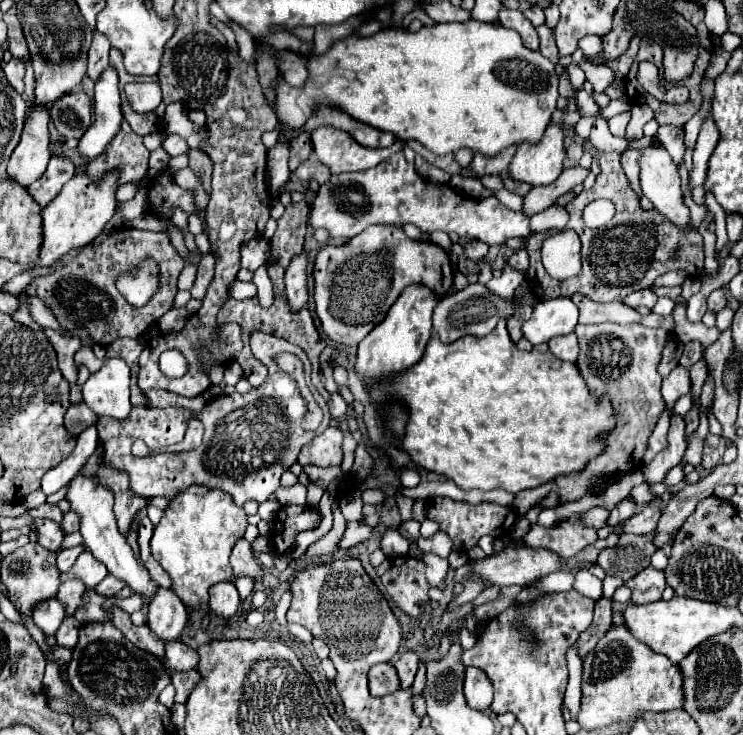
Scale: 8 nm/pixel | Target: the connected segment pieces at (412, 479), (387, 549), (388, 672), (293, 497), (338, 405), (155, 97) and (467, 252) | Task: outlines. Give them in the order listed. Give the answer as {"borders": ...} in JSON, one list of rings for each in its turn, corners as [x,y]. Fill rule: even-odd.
{"borders":[[[[403,469],[403,471],[401,471],[401,483],[403,483],[403,487],[417,487],[420,480],[420,473],[417,469]]],[[[387,529],[381,539],[381,551],[387,557],[405,555],[409,551],[409,541],[405,537],[401,537],[401,533],[397,529]]],[[[377,663],[369,669],[369,691],[371,695],[383,697],[399,689],[399,677],[391,663]]],[[[294,485],[291,487],[279,487],[275,493],[275,498],[279,500],[281,506],[285,505],[303,505],[307,507],[307,487],[305,485]]],[[[333,393],[331,395],[331,400],[327,403],[328,408],[333,409],[332,418],[336,419],[338,417],[342,417],[345,415],[345,412],[347,410],[347,404],[345,400],[339,395],[338,393]],[[342,409],[342,411],[341,411]]],[[[129,83],[125,93],[133,111],[153,111],[161,103],[159,83]]],[[[469,241],[467,245],[461,246],[458,243],[452,244],[451,252],[454,254],[463,254],[471,261],[481,261],[487,255],[489,245],[483,241]]]]}

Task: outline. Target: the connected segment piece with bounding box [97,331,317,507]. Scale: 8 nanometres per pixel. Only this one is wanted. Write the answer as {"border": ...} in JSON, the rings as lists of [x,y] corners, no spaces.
{"border":[[[257,331],[255,335],[251,335],[249,343],[251,343],[253,355],[269,369],[269,375],[267,375],[265,383],[259,385],[257,389],[251,389],[245,395],[239,395],[239,393],[219,395],[211,403],[207,403],[203,407],[203,411],[199,411],[199,421],[203,421],[203,425],[205,425],[205,435],[203,435],[203,443],[197,449],[183,451],[183,453],[159,453],[157,451],[157,453],[151,453],[147,457],[135,457],[131,453],[131,443],[135,439],[143,437],[143,435],[165,435],[165,439],[183,441],[183,435],[187,431],[189,417],[193,415],[189,409],[177,409],[177,407],[165,407],[165,409],[132,407],[133,411],[123,421],[115,421],[111,417],[101,417],[97,421],[99,439],[101,439],[103,449],[105,449],[105,455],[103,455],[105,457],[105,463],[109,467],[115,467],[119,471],[129,473],[129,487],[131,487],[131,491],[135,495],[139,495],[139,497],[155,497],[155,495],[161,495],[161,497],[173,499],[177,493],[189,489],[191,485],[203,485],[203,487],[209,487],[209,489],[221,489],[221,491],[229,493],[233,497],[233,503],[237,507],[243,507],[243,503],[249,501],[249,499],[255,499],[257,503],[263,503],[263,501],[267,501],[277,491],[281,475],[293,463],[297,463],[299,449],[305,443],[309,443],[317,433],[311,433],[311,431],[301,429],[301,425],[299,425],[299,393],[293,393],[293,395],[289,393],[287,395],[287,383],[285,383],[287,375],[281,373],[281,369],[277,369],[277,367],[273,369],[273,357],[275,357],[275,353],[289,351],[289,353],[295,353],[297,355],[299,347],[297,345],[291,345],[289,341],[283,341],[283,339],[277,339],[273,335],[267,335],[263,331]]]}

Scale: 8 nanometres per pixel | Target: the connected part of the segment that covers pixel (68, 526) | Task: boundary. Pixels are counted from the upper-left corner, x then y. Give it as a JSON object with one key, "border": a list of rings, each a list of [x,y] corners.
{"border":[[[73,511],[65,513],[65,517],[63,517],[63,525],[61,525],[61,527],[63,527],[67,533],[79,531],[79,525],[81,525],[81,519],[79,519],[77,513],[73,513]]]}

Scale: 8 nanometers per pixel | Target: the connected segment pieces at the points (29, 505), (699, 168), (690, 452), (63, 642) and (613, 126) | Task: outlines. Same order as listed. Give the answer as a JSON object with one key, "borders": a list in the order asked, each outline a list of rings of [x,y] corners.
{"borders":[[[[37,490],[23,499],[17,501],[17,504],[24,506],[26,509],[32,509],[46,503],[46,496],[42,490]]],[[[709,117],[703,123],[703,129],[699,133],[699,139],[697,139],[697,145],[695,145],[695,151],[693,151],[693,169],[689,173],[689,191],[693,187],[703,185],[705,175],[707,175],[707,161],[709,161],[709,157],[711,157],[715,145],[717,145],[717,139],[719,139],[719,131]]],[[[699,409],[699,427],[697,431],[691,435],[689,439],[689,445],[687,445],[687,453],[683,457],[683,461],[687,461],[689,465],[693,467],[699,467],[701,465],[701,455],[703,455],[703,441],[709,433],[709,425],[707,425],[707,417],[701,413]]],[[[67,617],[67,621],[63,621],[63,625],[57,629],[55,637],[57,643],[61,647],[73,647],[77,641],[77,631],[79,631],[79,621],[75,621],[75,617]]],[[[621,113],[621,115],[611,117],[611,119],[609,119],[609,131],[611,131],[613,135],[623,137],[623,135],[625,135],[625,129],[627,129],[627,123],[629,123],[629,119],[631,119],[631,115],[629,115],[629,113]]]]}

